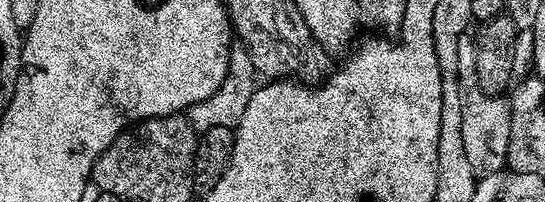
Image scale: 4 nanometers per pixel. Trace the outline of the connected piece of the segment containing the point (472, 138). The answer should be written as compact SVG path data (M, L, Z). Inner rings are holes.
M463 35L459 40L459 71L463 73L459 78L459 93L461 94L461 138L465 142L465 155L475 167L476 173L504 171L509 150L509 114L511 105L502 95L482 92L479 89L479 79L473 74L475 71L475 46L470 35Z

